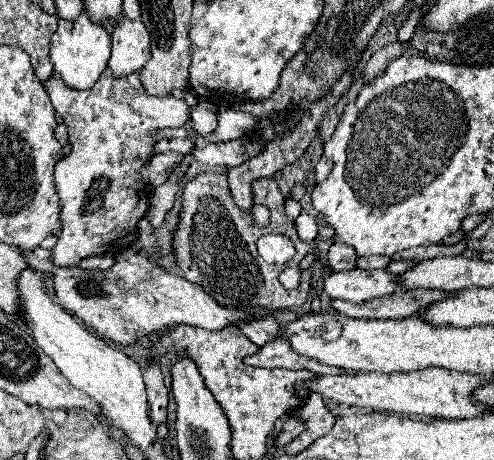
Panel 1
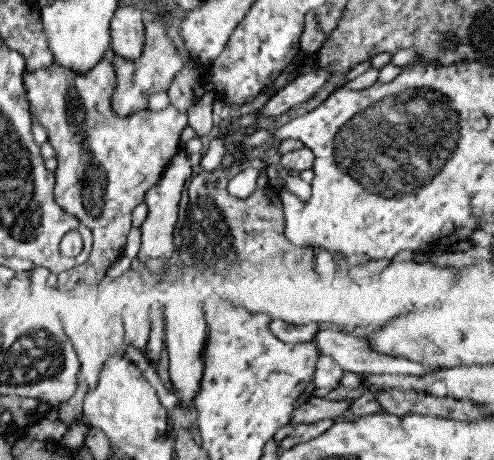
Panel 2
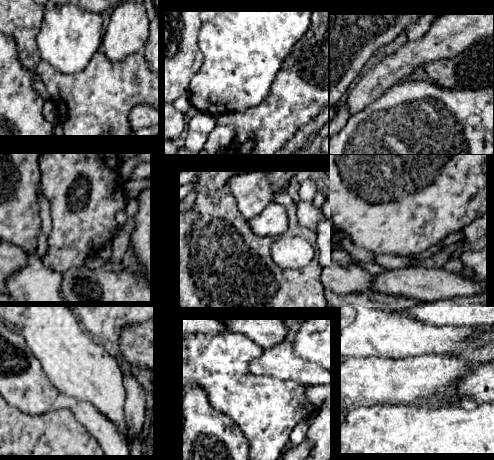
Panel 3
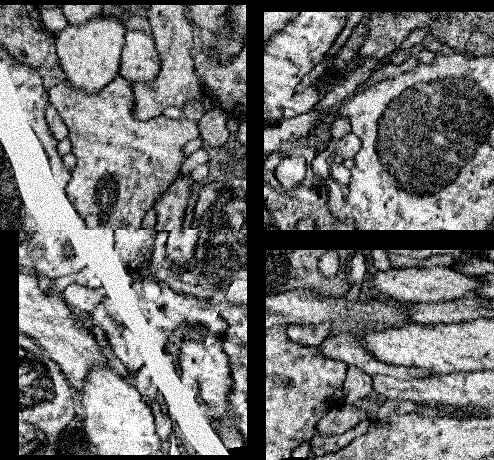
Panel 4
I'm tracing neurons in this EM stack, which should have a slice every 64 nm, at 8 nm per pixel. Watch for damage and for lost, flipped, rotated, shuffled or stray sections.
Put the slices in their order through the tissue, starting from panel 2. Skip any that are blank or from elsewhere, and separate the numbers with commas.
2, 4, 1, 3

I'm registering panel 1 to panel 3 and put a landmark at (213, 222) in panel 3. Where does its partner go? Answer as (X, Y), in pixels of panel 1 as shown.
(207, 203)

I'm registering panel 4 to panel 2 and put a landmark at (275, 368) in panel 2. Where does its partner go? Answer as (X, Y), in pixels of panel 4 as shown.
(303, 376)

